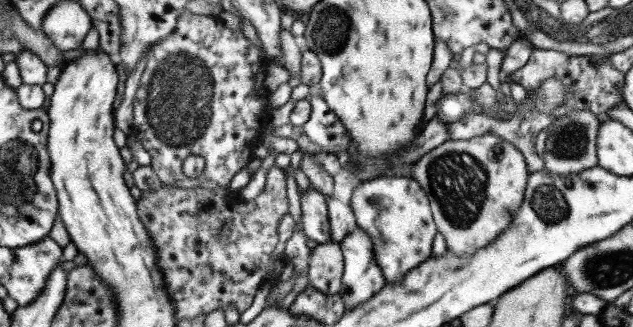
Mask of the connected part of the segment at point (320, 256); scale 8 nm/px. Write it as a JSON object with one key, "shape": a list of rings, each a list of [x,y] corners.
{"shape":[[[337,243],[317,244],[309,251],[307,283],[322,294],[338,293],[342,271],[343,259]]]}

